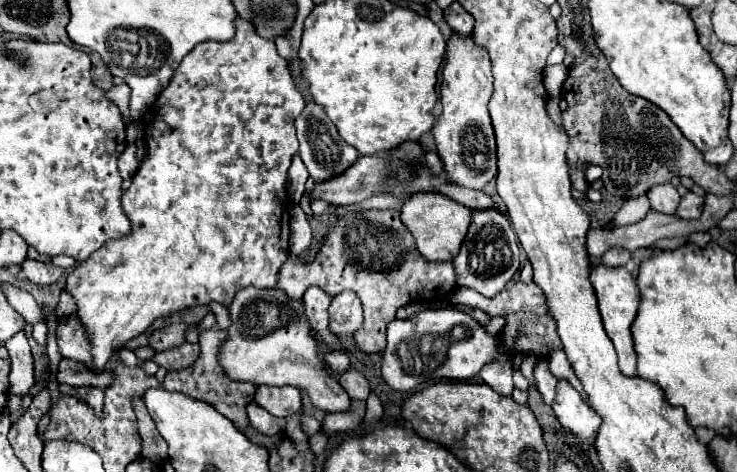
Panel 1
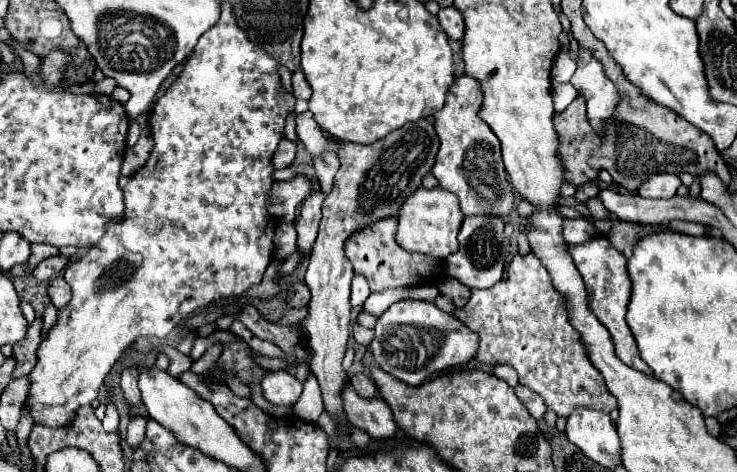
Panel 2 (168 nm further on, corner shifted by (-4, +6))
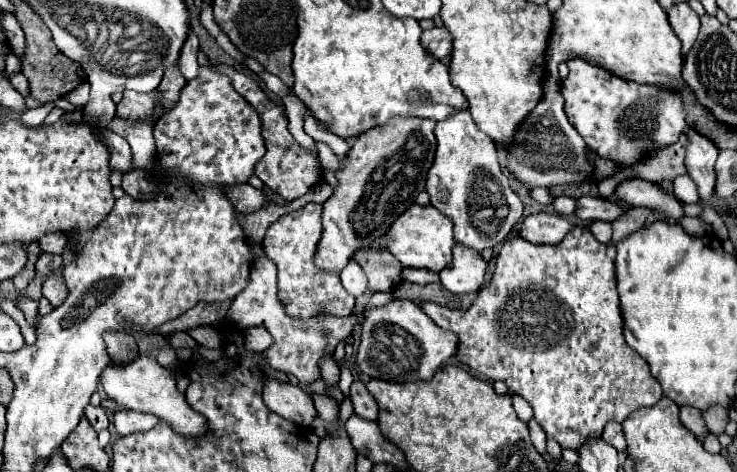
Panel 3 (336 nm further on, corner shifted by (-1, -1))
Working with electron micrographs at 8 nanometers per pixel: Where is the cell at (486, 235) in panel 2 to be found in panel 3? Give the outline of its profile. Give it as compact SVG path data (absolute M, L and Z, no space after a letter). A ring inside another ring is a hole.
M455 243L453 261L439 273L439 277L443 287L451 293L477 293L485 283L487 267L489 265L479 251Z

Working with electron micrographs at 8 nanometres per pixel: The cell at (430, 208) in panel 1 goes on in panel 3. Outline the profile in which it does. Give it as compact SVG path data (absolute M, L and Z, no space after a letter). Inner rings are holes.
M413 203L387 231L387 249L393 253L397 261L405 267L425 267L431 271L441 271L451 263L451 247L455 245L453 239L453 223L447 215L443 215L433 205L417 205Z

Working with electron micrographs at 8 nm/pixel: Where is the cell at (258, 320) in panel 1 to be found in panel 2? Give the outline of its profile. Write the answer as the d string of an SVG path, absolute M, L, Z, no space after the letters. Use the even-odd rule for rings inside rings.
M350 384L344 388L342 398L348 422L354 428L364 430L374 440L386 440L394 436L396 422L392 418L392 410L382 398L360 398Z

